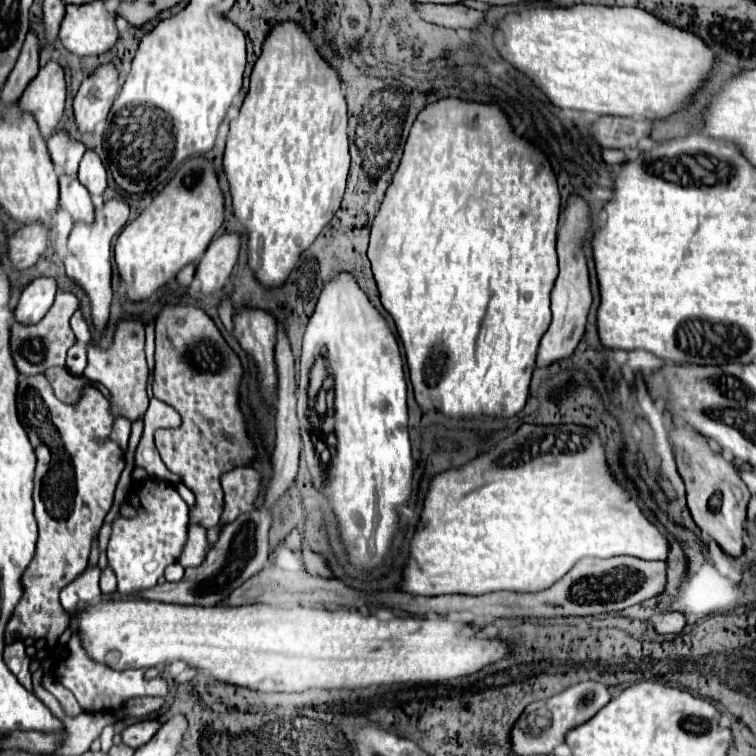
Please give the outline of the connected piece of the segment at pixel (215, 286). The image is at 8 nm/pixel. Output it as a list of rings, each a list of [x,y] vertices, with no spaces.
[[[222,234],[212,240],[202,260],[196,266],[196,278],[200,280],[200,292],[210,296],[220,292],[232,274],[240,250],[240,238],[234,234]]]

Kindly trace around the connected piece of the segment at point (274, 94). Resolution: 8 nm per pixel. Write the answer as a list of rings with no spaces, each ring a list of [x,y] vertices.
[[[276,24],[254,64],[250,90],[240,114],[230,122],[222,162],[230,186],[234,216],[244,226],[248,238],[248,266],[266,290],[286,284],[302,254],[312,246],[316,236],[340,208],[350,166],[346,126],[346,102],[338,74],[320,58],[298,24]]]

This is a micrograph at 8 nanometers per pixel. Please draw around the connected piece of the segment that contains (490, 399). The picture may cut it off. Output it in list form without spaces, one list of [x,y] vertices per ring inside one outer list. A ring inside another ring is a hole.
[[[440,100],[430,104],[418,114],[408,142],[404,146],[404,154],[400,166],[392,178],[392,184],[384,196],[384,202],[374,218],[368,258],[372,262],[374,280],[380,290],[380,302],[384,310],[392,316],[396,324],[396,332],[406,350],[406,362],[410,370],[410,380],[414,388],[414,398],[422,412],[438,410],[448,418],[512,418],[524,410],[530,378],[536,366],[536,350],[540,338],[550,326],[550,292],[554,288],[554,280],[558,276],[558,260],[556,260],[556,226],[560,214],[560,192],[556,186],[556,176],[542,152],[538,152],[532,144],[512,134],[508,118],[496,106],[470,104],[462,100]]]

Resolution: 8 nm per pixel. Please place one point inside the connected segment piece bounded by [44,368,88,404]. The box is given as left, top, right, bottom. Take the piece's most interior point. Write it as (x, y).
(67, 387)

